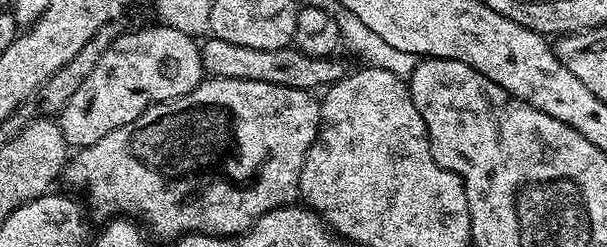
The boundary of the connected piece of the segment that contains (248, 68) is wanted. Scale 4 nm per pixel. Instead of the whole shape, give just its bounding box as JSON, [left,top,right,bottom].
[200,38,347,92]

